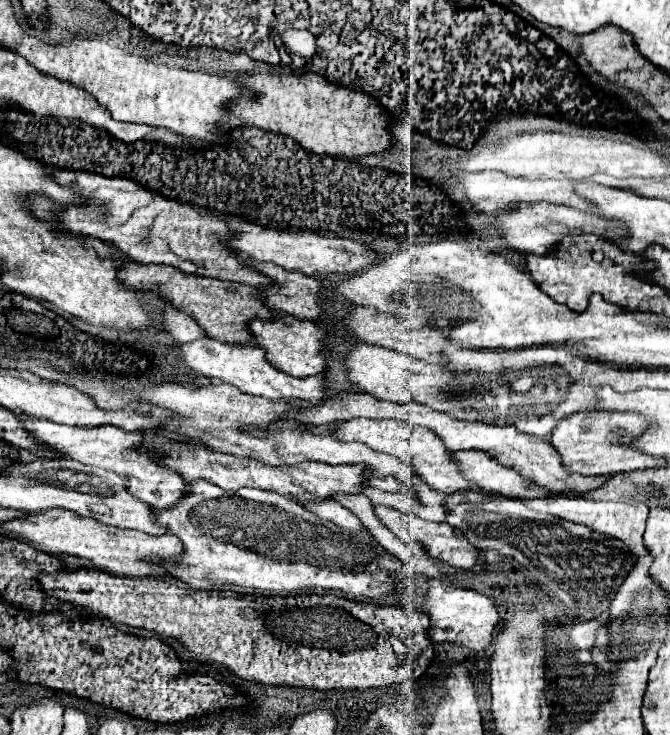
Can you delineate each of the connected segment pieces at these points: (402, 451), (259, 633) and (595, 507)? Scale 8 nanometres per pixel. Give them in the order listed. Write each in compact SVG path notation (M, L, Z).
M354 418L354 420L348 420L348 422L334 422L334 424L328 424L328 428L318 426L316 432L330 432L330 434L334 432L336 436L340 436L340 440L360 440L360 442L364 442L366 446L370 446L370 448L376 450L376 452L392 454L392 456L400 458L402 462L410 464L410 466L414 468L414 472L416 472L430 488L442 492L442 494L448 494L448 496L450 496L450 494L454 494L454 492L478 492L478 494L490 496L490 494L484 492L476 482L466 480L466 478L460 474L460 468L458 468L458 466L454 464L454 460L452 460L452 450L448 450L448 448L444 446L444 442L442 442L434 432L430 432L430 430L424 428L424 426L412 426L412 424L404 424L404 422L398 422L398 420L368 420L368 418Z
M64 570L64 572L58 572L58 574L42 574L40 576L40 586L42 590L48 594L48 596L54 596L62 602L70 602L70 604L76 604L76 606L82 606L86 610L90 610L94 616L100 616L100 618L108 618L112 620L114 624L126 624L126 626L134 626L134 628L144 628L144 630L152 630L160 636L170 636L170 638L176 638L180 640L186 650L194 652L200 660L212 660L212 662L218 662L222 664L224 668L228 668L230 672L234 672L238 678L244 678L244 680L252 680L252 682L262 682L262 684L288 684L288 686L304 686L304 688L320 688L320 690L330 690L330 688L342 688L342 690L348 690L348 688L358 688L358 690L364 690L364 688L382 688L382 686L390 686L390 684L412 684L416 680L420 680L428 666L432 664L434 660L434 644L428 636L432 624L430 624L430 618L420 612L420 610L414 610L414 608L406 608L406 614L404 614L404 608L400 606L376 606L376 604L358 604L358 602L352 602L352 600L344 600L344 598L336 598L336 596L264 596L264 600L248 600L248 596L244 594L236 594L232 596L232 592L216 592L216 590L192 590L192 588L178 588L162 578L116 578L116 576L110 576L106 572L100 572L100 570Z
M552 496L552 498L538 498L538 500L526 500L526 506L536 510L536 512L544 512L544 514L552 514L558 516L562 520L574 522L574 524L584 524L594 532L600 532L604 536L622 540L636 556L646 556L648 550L642 544L642 534L646 528L646 518L648 518L648 506L646 504L624 504L624 502L594 502L594 500L586 500L586 498L568 498L568 496Z

